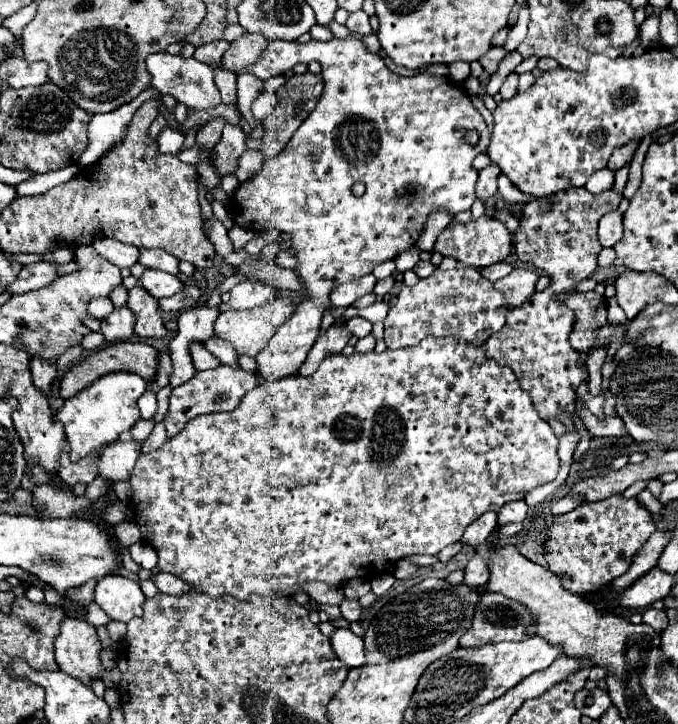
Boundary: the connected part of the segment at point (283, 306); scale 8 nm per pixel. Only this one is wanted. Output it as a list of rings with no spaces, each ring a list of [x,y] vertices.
[[[273,297],[267,305],[263,307],[255,307],[249,311],[225,311],[217,317],[215,321],[215,335],[229,341],[235,351],[239,355],[247,355],[247,357],[257,357],[265,343],[269,341],[271,333],[285,321],[289,319],[289,315],[293,313],[293,297]]]

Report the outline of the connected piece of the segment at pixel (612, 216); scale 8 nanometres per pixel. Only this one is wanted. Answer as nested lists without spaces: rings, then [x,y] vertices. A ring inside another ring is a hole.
[[[611,211],[609,215],[603,215],[599,221],[599,241],[603,247],[613,247],[621,235],[623,235],[623,225],[621,225],[623,215],[619,211]]]

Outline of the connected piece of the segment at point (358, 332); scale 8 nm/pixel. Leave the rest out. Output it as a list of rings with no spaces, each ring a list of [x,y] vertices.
[[[351,317],[351,319],[343,321],[341,327],[345,327],[347,331],[353,331],[353,335],[355,335],[357,339],[367,337],[367,335],[371,333],[371,321],[367,321],[367,319],[363,319],[363,317]]]

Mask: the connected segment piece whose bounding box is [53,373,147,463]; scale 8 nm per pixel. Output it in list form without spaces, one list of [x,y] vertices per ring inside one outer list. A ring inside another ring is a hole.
[[[111,373],[97,379],[75,397],[67,399],[53,419],[65,425],[65,435],[71,449],[69,451],[71,461],[75,463],[87,457],[89,453],[95,453],[103,449],[105,445],[115,443],[121,437],[121,433],[131,431],[131,427],[141,419],[139,409],[137,409],[137,399],[141,397],[145,389],[147,389],[147,383],[139,375]]]

